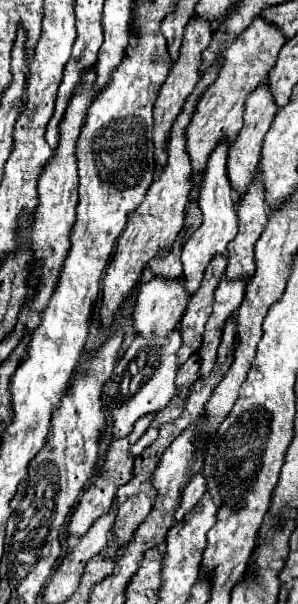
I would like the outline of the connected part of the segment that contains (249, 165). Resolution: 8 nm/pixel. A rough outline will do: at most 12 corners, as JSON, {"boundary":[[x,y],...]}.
{"boundary":[[267,83],[245,103],[245,123],[229,147],[227,175],[241,195],[259,167],[277,113]]}

